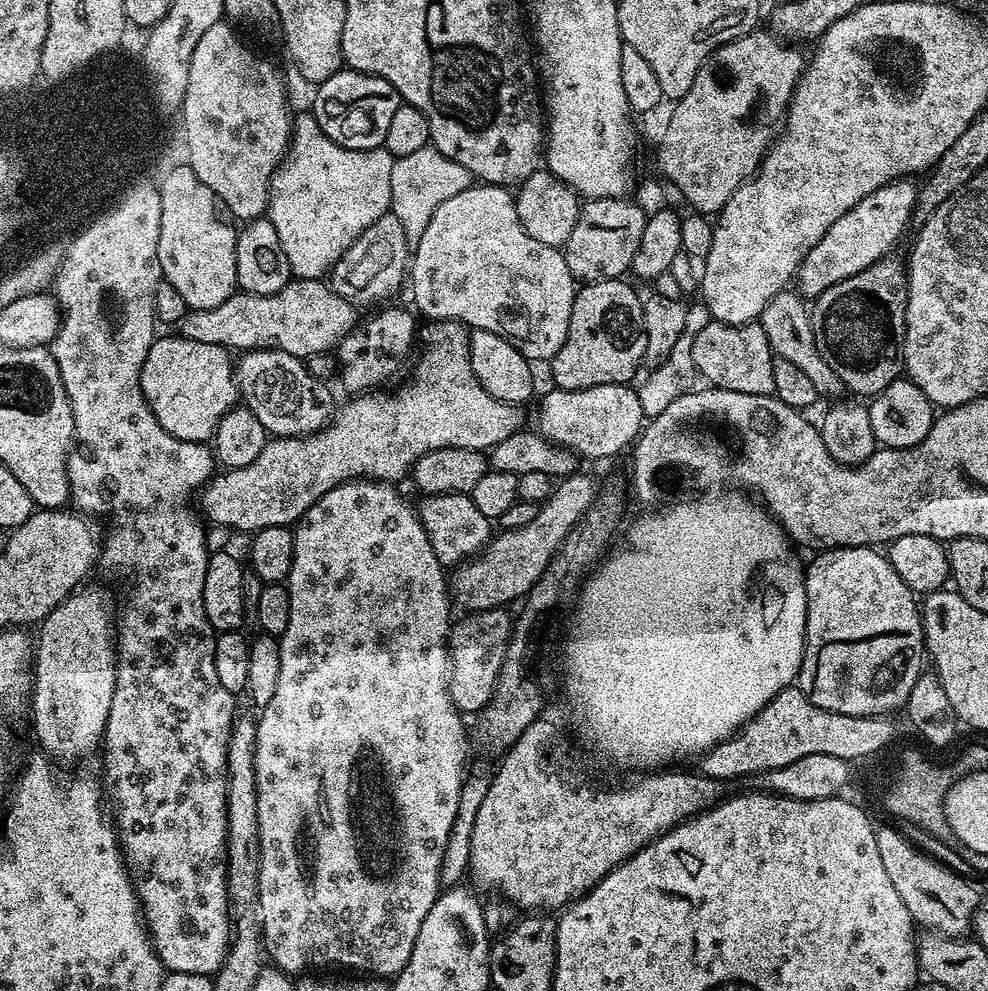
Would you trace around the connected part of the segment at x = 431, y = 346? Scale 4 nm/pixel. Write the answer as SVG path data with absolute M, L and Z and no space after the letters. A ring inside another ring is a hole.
M434 320L422 328L424 344L419 349L420 361L412 377L397 392L373 390L353 395L344 405L335 409L326 427L308 436L277 436L269 439L262 454L250 462L250 466L230 468L213 475L199 493L199 511L209 525L221 524L224 528L237 528L240 532L255 534L270 526L295 525L303 520L304 512L330 490L348 480L378 480L396 482L409 475L413 464L422 454L439 448L474 448L491 450L503 439L523 429L525 409L519 404L507 404L490 394L478 382L470 366L466 345L470 329L456 320Z

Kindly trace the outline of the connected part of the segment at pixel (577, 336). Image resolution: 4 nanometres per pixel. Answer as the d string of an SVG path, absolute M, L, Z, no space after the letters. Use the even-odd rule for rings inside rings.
M620 278L597 280L585 283L577 291L566 342L562 342L562 350L558 350L558 354L550 361L552 380L556 383L553 385L557 389L573 392L603 384L628 384L631 376L641 370L647 344L647 332L643 322L644 300L630 285L623 284L624 282Z

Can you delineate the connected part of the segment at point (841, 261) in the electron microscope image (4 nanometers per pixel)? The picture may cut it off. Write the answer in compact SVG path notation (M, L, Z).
M897 178L874 190L874 194L866 194L862 202L858 202L810 250L810 254L804 256L798 273L798 291L805 298L815 298L822 295L830 286L866 270L874 262L878 262L883 256L889 255L892 248L904 236L908 223L913 223L916 211L917 185L908 178Z

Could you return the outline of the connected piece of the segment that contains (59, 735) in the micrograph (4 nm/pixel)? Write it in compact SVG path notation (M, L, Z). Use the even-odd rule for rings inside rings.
M81 587L67 596L38 625L40 637L34 640L34 683L30 689L30 712L36 740L53 761L76 760L101 743L110 714L116 685L116 633L112 596L104 588Z

